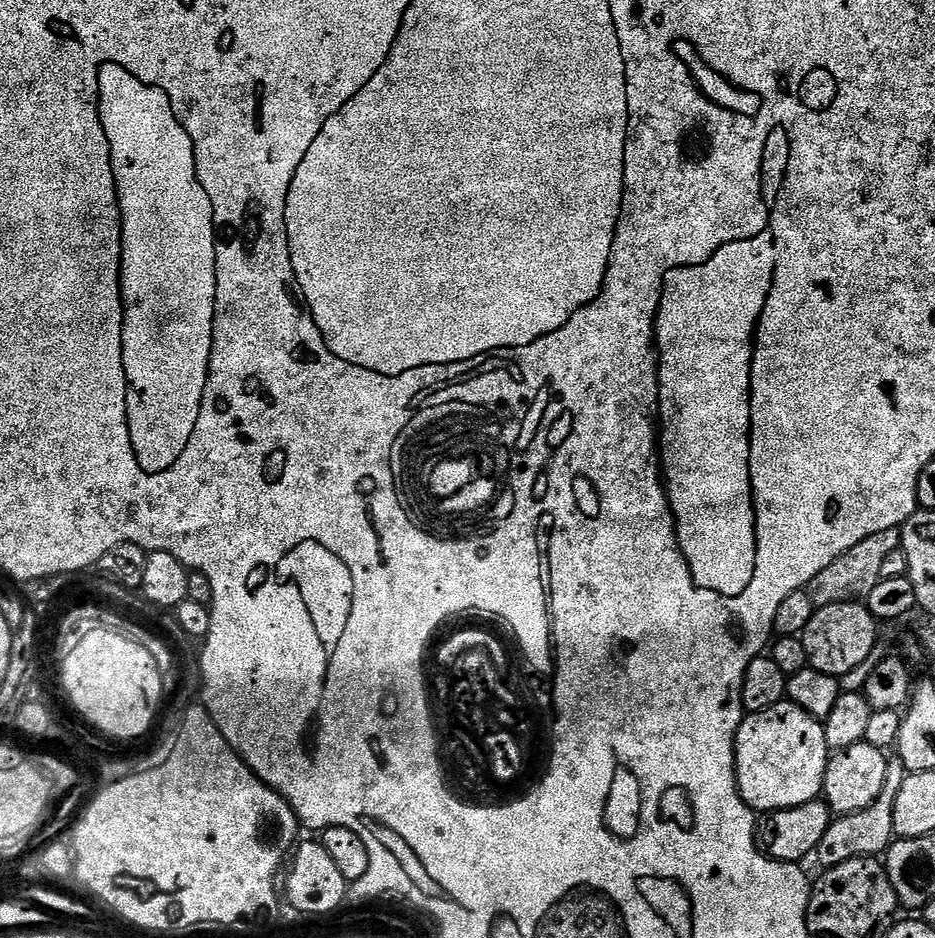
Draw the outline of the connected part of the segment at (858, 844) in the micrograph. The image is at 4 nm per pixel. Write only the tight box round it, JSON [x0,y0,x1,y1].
[814,758,906,870]

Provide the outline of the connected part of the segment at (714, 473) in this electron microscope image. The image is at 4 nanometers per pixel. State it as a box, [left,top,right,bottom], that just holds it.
[648,228,780,600]

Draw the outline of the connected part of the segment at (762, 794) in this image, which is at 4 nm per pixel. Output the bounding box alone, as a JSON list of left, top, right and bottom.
[736,702,830,814]

